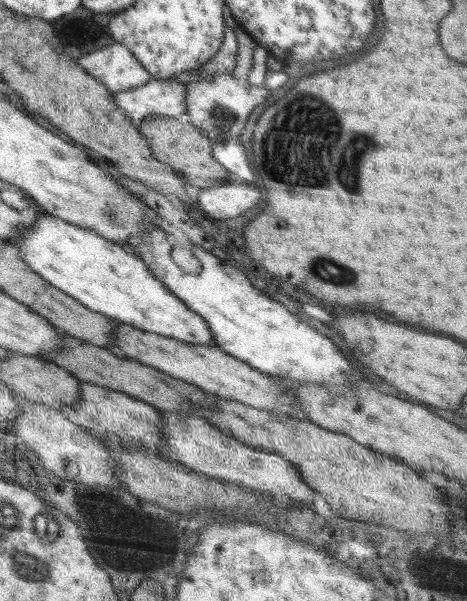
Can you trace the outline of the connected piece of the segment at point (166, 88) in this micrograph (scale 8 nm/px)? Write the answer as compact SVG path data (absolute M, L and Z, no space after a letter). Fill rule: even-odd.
M155 79L143 86L114 93L113 99L117 107L123 109L123 114L137 125L153 115L184 118L187 110L185 90L187 85L175 79Z

